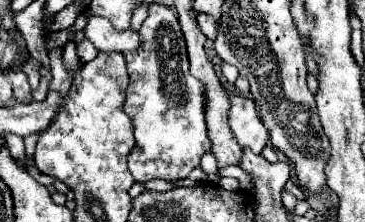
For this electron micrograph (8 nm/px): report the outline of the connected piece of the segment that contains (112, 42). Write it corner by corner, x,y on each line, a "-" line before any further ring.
89,17
87,25
85,25
85,35
99,51
133,53
141,47
139,31
135,31
131,27
125,31
119,31
105,17

